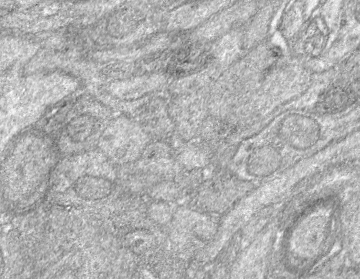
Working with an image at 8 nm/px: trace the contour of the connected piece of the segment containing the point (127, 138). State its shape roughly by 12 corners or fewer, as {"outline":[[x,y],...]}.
{"outline":[[115,114],[98,149],[120,166],[152,140],[138,120]]}

